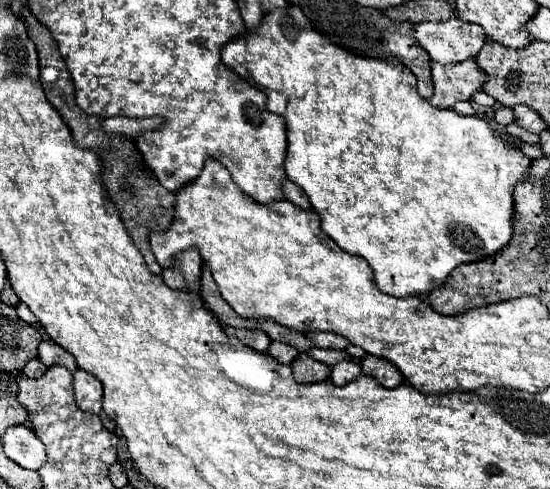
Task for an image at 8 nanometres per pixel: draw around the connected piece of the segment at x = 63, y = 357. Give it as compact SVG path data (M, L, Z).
M41 342L41 344L39 344L39 354L37 354L37 358L39 358L47 368L59 364L59 366L69 368L71 372L77 370L75 358L73 358L69 352L65 352L61 346L55 346L53 342Z

